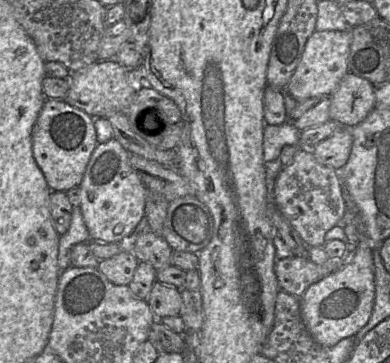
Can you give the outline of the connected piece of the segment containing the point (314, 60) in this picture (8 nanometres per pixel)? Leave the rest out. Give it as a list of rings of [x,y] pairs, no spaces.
[[[351,29],[346,31],[314,31],[308,38],[301,59],[286,87],[297,102],[318,96],[330,96],[348,70]]]

